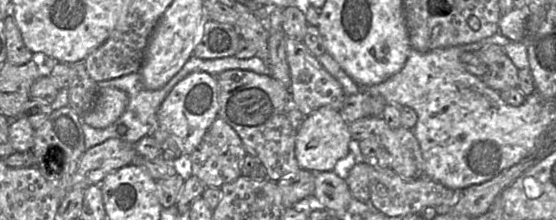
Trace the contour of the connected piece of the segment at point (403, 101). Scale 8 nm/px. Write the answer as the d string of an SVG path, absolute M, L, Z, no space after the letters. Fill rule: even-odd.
M498 31L488 38L470 44L439 48L425 53L411 49L403 68L397 74L369 87L359 86L329 54L325 53L317 59L340 83L346 95L356 95L365 91L372 96L382 96L389 105L412 108L418 120L411 130L420 145L425 175L447 188L456 190L490 181L522 160L521 153L513 151L514 142L523 140L524 146L524 138L529 135L529 131L522 131L524 121L520 114L516 114L515 106L505 103L498 91L488 87L480 77L469 73L460 62L460 55L464 52L474 52L490 44L504 47L510 42L511 40Z

